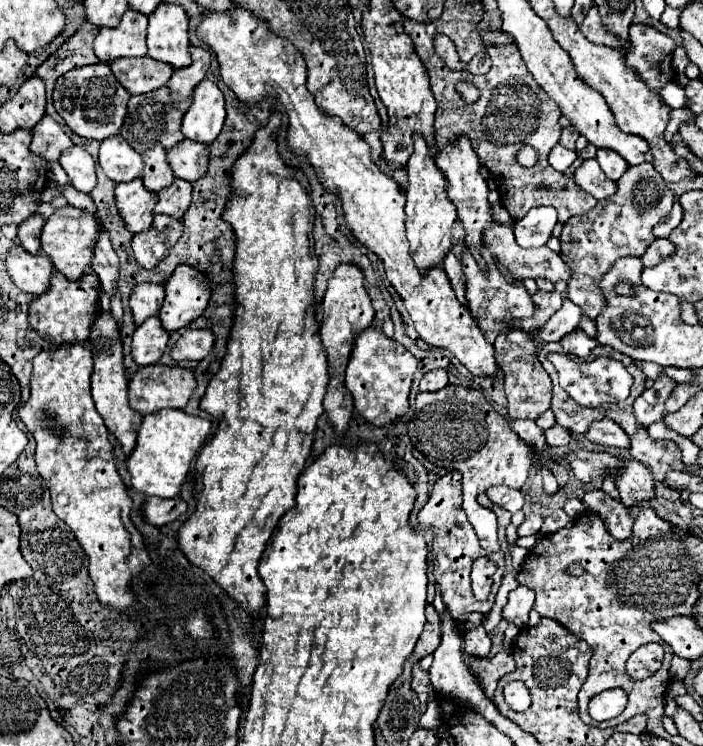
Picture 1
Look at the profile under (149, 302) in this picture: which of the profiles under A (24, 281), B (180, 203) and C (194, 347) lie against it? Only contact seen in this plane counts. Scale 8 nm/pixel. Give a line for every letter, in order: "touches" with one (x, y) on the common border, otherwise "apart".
A: apart
B: apart
C: apart

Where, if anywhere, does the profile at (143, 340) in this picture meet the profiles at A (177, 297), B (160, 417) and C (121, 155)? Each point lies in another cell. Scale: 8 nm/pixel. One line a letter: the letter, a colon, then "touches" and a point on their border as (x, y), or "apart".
A: touches (162, 325)
B: apart
C: apart

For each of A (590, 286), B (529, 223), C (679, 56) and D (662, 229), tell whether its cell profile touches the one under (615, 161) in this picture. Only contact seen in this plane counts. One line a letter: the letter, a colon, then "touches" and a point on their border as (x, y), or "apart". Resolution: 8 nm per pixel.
A: touches (623, 174)
B: apart
C: apart
D: apart

